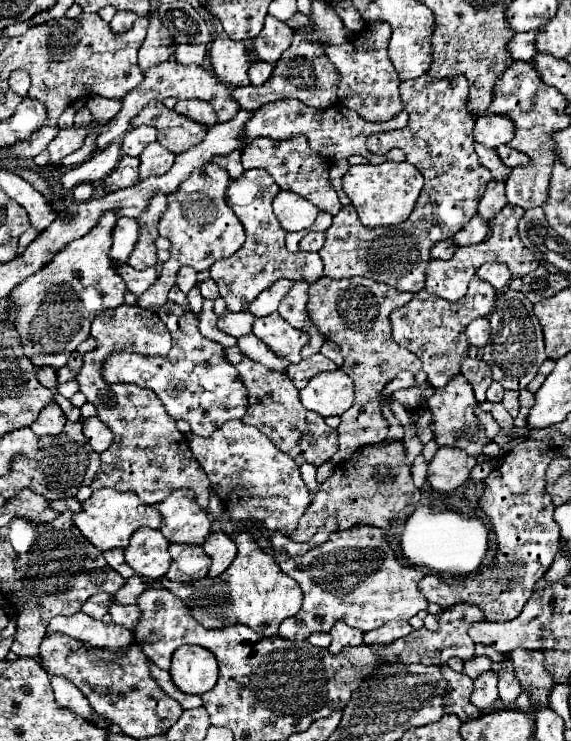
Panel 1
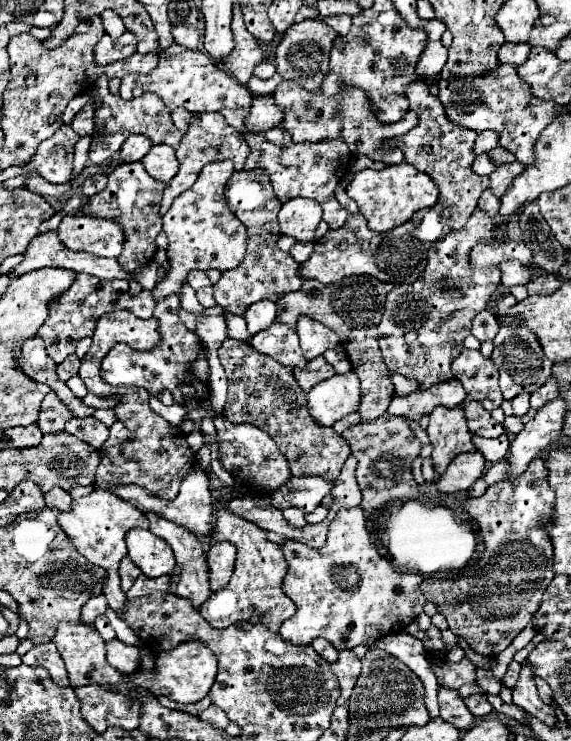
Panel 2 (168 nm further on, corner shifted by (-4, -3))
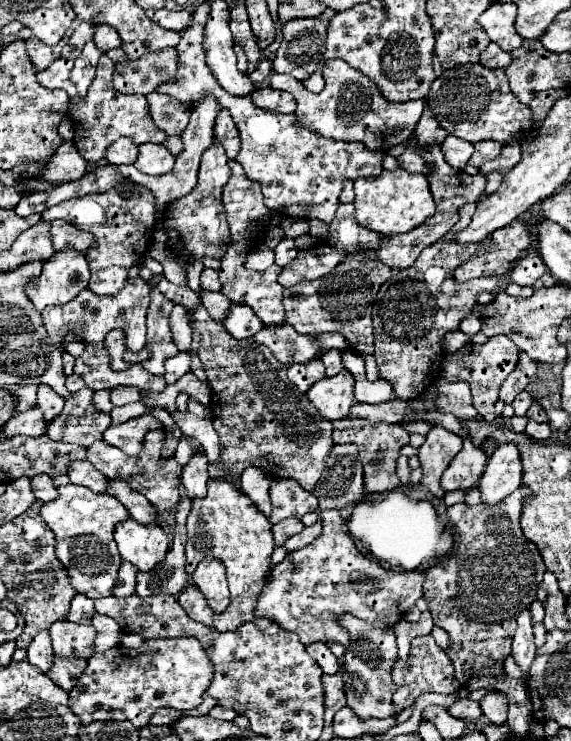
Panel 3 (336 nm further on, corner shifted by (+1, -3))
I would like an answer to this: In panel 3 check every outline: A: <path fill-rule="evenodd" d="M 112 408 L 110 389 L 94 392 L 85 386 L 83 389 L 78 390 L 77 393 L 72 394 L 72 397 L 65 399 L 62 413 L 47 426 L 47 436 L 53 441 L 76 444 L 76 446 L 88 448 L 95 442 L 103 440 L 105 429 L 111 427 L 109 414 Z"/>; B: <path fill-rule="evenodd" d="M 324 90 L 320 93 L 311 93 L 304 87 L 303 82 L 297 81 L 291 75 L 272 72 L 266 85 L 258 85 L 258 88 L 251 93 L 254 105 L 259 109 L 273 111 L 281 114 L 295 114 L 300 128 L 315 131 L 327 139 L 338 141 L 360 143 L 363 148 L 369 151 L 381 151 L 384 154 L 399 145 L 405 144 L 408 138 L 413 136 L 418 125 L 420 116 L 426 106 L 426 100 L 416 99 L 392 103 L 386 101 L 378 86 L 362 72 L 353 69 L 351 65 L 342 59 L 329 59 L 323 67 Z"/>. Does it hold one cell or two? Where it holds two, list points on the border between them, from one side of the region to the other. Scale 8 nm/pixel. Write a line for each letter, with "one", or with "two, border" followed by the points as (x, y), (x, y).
A: two, border (94, 392), (92, 404), (98, 410), (108, 414)
B: two, border (267, 84), (291, 94), (295, 101), (295, 113)

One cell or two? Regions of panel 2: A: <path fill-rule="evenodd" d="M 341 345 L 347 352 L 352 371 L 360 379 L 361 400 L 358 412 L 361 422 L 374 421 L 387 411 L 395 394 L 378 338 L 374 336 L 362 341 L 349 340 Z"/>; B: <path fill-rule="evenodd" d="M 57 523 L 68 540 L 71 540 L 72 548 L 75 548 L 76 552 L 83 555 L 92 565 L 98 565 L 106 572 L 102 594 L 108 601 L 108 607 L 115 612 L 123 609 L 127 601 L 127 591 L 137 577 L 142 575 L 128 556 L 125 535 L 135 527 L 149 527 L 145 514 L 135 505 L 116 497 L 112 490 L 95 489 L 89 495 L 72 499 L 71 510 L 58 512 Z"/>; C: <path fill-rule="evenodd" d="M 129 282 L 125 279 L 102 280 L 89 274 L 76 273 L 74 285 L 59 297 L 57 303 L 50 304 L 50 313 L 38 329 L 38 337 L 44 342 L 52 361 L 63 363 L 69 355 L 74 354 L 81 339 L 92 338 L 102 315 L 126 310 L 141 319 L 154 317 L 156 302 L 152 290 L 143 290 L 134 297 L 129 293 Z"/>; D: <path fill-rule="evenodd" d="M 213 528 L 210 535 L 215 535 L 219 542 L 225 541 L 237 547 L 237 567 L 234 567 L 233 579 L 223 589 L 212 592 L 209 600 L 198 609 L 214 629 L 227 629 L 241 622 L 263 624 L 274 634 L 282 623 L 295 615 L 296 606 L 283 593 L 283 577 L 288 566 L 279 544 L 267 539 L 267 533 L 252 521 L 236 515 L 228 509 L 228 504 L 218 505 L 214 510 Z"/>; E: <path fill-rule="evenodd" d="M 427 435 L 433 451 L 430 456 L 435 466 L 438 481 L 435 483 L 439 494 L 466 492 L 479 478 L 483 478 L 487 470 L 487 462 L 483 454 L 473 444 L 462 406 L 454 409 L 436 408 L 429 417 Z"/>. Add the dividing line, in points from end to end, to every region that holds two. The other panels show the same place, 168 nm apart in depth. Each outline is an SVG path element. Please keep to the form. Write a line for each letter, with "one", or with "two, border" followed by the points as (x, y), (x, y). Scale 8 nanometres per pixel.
A: one
B: two, border (127, 556), (120, 561), (118, 566), (119, 586), (125, 593)
C: one
D: one
E: two, border (476, 450), (461, 452), (446, 467), (442, 474), (437, 477)

